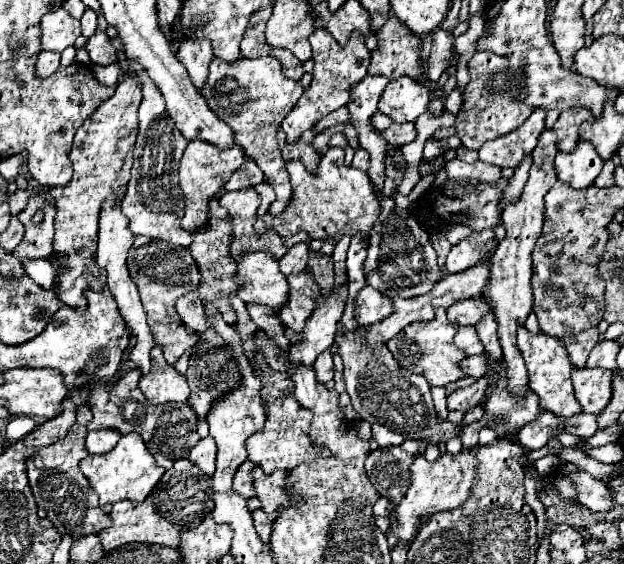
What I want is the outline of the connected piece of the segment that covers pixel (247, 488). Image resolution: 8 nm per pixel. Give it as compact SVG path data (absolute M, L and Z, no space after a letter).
M246 461L246 463L240 465L240 469L234 475L234 491L240 493L246 499L256 497L254 483L252 483L252 471L254 471L254 467L258 467L258 465L254 465L252 461Z

